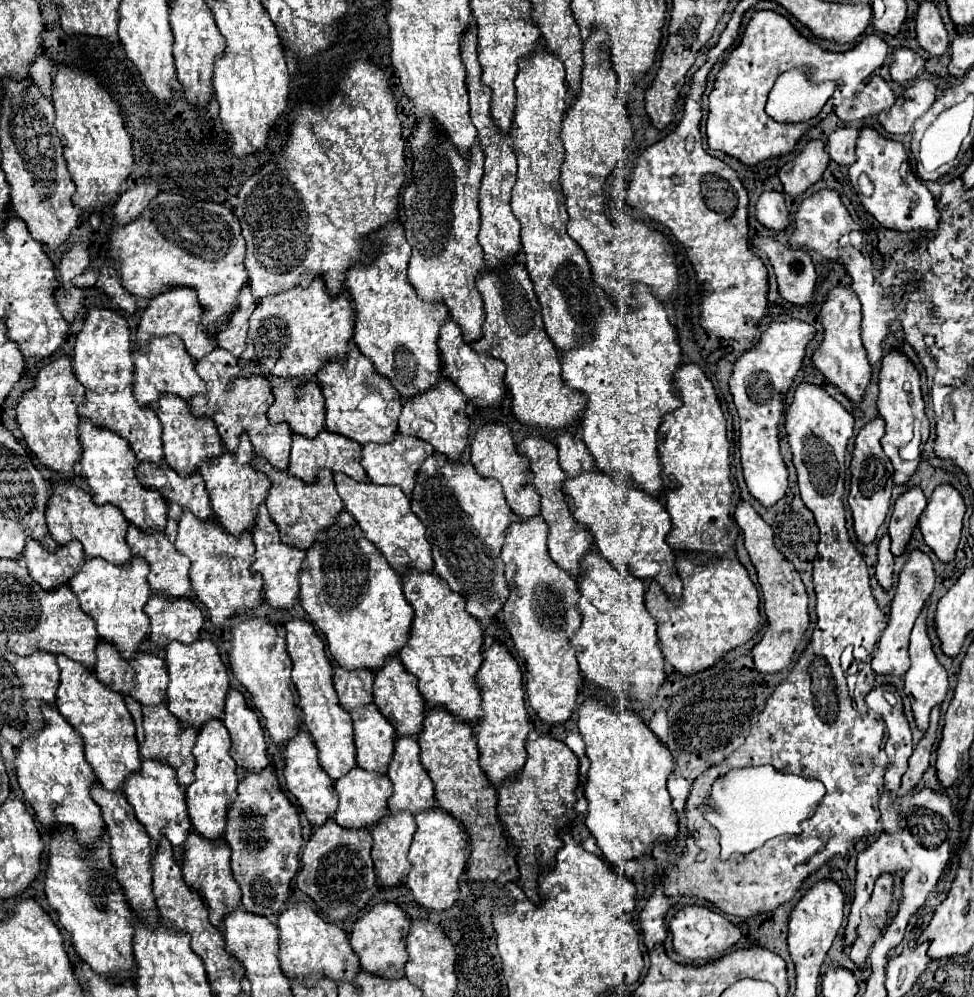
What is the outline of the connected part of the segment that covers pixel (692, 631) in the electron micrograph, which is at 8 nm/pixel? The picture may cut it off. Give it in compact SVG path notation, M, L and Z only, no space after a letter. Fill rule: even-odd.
M676 554L676 564L678 564L678 576L684 584L682 600L678 604L670 602L668 596L662 592L662 588L656 582L650 582L646 592L646 608L658 624L658 640L660 640L660 648L666 662L676 672L684 676L694 676L698 672L712 668L730 650L752 640L758 634L758 630L764 626L764 618L760 616L758 590L754 582L750 580L746 568L736 558L720 558L720 560L708 562L706 566L700 566L694 562L690 554Z

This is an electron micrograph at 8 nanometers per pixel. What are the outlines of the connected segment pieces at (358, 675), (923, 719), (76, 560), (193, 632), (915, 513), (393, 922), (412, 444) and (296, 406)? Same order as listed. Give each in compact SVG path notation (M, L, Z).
M334 668L334 690L346 712L372 704L372 680L370 670Z
M922 610L922 614L918 616L916 620L916 626L912 630L912 638L910 638L910 658L912 658L912 666L904 678L904 692L906 696L910 698L912 702L912 712L914 712L914 720L916 720L916 728L926 732L928 728L928 716L930 716L930 710L934 706L940 706L946 698L946 692L948 692L948 676L946 676L946 670L942 668L942 664L936 660L934 656L934 650L932 650L932 644L930 644L930 638L926 634L926 610Z
M28 540L22 558L32 580L48 592L68 584L68 580L84 566L84 550L78 542L70 542L66 546L58 546L56 552L48 552L40 542Z
M152 594L144 612L150 618L150 642L166 648L170 642L178 640L182 644L192 644L198 640L204 614L192 600L168 600L162 594Z
M912 488L902 494L892 510L890 518L890 538L892 538L892 554L900 556L926 508L926 498L920 488Z
M384 902L366 910L366 914L354 922L354 930L350 936L352 950L358 954L362 970L392 980L398 980L398 976L402 978L404 966L408 962L408 952L406 952L408 932L410 932L410 920L396 904Z
M396 434L396 438L386 446L378 446L378 444L364 446L362 448L362 466L374 484L396 484L402 488L402 492L406 492L406 496L410 496L422 462L426 460L426 456L432 456L432 454L434 454L434 448L430 444L426 444L424 440L414 440L414 438Z
M268 378L268 382L274 394L274 404L268 410L270 424L286 422L294 434L306 438L314 438L326 428L324 396L318 384L278 378Z

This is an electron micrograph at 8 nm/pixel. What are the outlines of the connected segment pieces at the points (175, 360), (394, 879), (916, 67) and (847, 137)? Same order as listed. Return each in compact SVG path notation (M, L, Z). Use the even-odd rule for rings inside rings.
M164 336L150 340L148 346L134 352L134 396L138 404L152 408L162 394L174 394L190 402L198 394L206 394L206 384L196 372L196 362L186 352L184 344L176 336Z
M408 812L400 816L386 814L386 820L378 826L380 828L372 830L372 860L376 876L382 886L402 884L410 872L408 848L416 832L414 816Z
M898 48L894 52L894 60L890 64L890 76L896 84L906 86L910 80L918 76L918 72L924 68L924 60L910 48Z
M850 126L838 128L836 132L832 132L828 138L828 144L826 144L830 158L840 166L854 164L856 162L856 154L854 154L856 138L858 138L858 130L850 128Z

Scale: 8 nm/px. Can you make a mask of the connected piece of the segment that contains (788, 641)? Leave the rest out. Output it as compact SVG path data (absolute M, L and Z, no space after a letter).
M740 502L736 506L734 520L744 532L744 546L750 554L750 560L752 560L754 568L756 568L758 584L760 584L764 604L766 604L766 620L768 620L766 632L764 632L762 640L754 646L752 658L754 658L754 664L756 664L758 672L762 672L762 674L780 674L790 666L794 650L800 644L800 640L804 638L804 632L808 630L808 624L810 624L808 594L806 594L806 588L804 588L802 578L800 578L798 570L794 568L794 564L788 562L778 552L778 548L774 546L772 528L756 514L756 510L748 502Z

